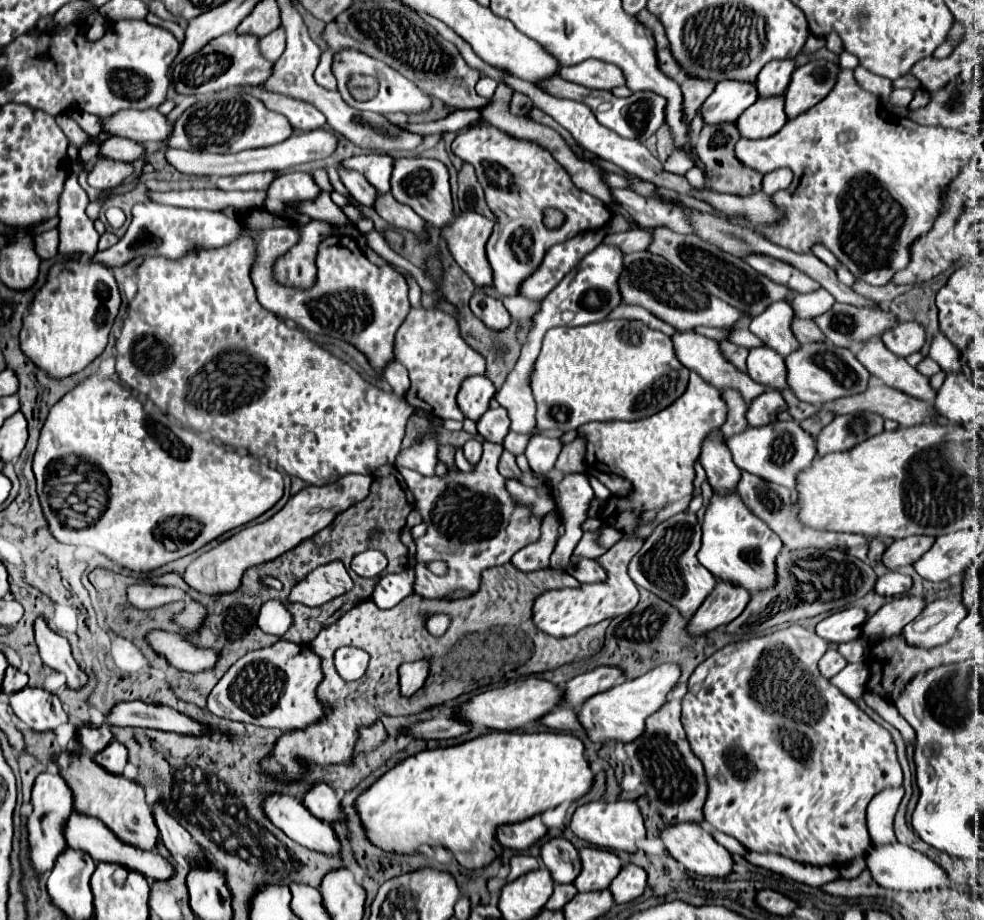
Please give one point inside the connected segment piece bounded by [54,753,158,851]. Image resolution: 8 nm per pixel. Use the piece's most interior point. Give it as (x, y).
(120, 803)

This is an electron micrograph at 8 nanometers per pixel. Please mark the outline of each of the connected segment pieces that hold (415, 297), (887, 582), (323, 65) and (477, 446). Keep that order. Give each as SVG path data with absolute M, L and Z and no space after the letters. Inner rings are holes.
M408 277L408 285L410 285L410 303L412 303L412 307L422 307L422 291L420 291L418 283L414 281L414 277Z
M886 571L878 577L874 591L884 597L896 597L912 587L912 579L908 575L900 575L898 571Z
M324 51L322 57L320 57L320 63L314 71L314 79L318 85L322 85L324 89L330 89L330 91L336 91L336 77L332 73L332 53L330 51Z
M470 439L470 441L466 441L464 443L464 455L466 455L466 459L470 461L470 463L478 463L480 461L480 457L482 457L482 443L478 441L478 439Z

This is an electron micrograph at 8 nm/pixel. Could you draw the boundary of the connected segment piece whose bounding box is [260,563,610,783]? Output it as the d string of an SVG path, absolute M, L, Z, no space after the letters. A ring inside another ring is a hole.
M508 563L486 569L482 573L480 589L464 599L432 601L422 599L420 595L408 595L392 609L380 609L372 599L362 601L350 609L350 613L342 615L338 623L322 629L310 643L310 649L322 657L324 679L316 691L318 701L326 705L326 717L306 729L294 729L280 735L272 753L260 761L260 769L280 783L286 783L286 779L292 779L294 783L306 777L310 765L350 765L354 747L360 739L360 729L374 725L380 715L416 715L452 701L462 693L492 685L506 673L510 673L510 681L516 681L526 675L556 669L582 655L598 653L604 645L604 633L610 621L582 629L568 639L550 637L538 631L532 623L530 609L534 599L548 589L570 585L576 587L578 581L566 571L548 567L522 573ZM426 613L448 613L452 617L452 625L442 637L428 633L422 621ZM342 645L360 647L370 655L370 665L358 681L344 681L334 667L334 651ZM418 659L430 661L432 671L418 693L402 697L398 693L398 667Z

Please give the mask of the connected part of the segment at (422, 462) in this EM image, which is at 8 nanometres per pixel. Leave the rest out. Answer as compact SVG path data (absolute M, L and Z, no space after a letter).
M425 436L421 441L416 441L409 448L401 450L396 457L396 465L432 477L436 467L436 449L437 441L432 436Z

